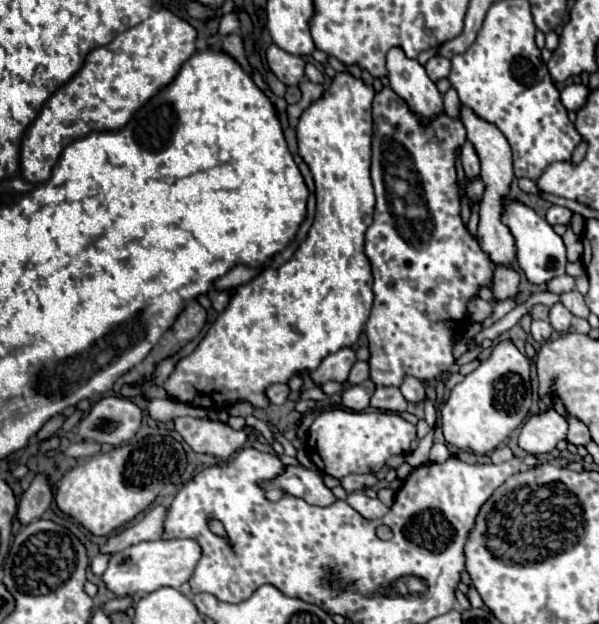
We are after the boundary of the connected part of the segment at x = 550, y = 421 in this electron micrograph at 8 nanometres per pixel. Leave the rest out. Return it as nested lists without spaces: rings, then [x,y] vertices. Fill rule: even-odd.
[[[553,408],[529,416],[521,426],[519,446],[529,454],[547,454],[567,436],[567,422]]]

